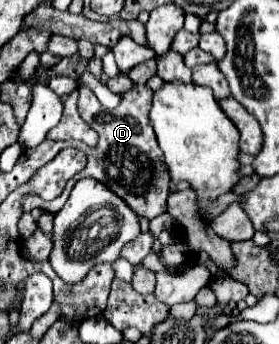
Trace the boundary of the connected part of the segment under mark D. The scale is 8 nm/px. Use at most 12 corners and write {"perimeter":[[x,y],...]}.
{"perimeter":[[86,85],[78,111],[98,133],[88,167],[138,217],[166,213],[168,167],[134,85],[110,111]]}

